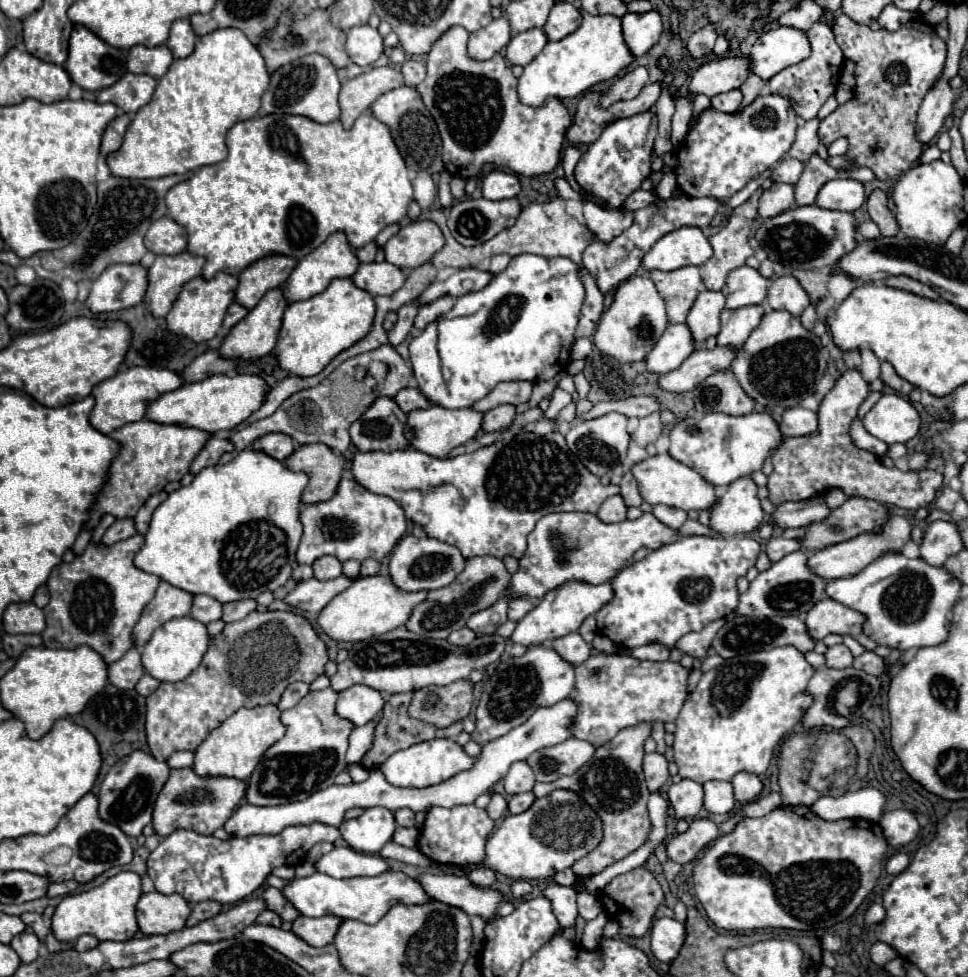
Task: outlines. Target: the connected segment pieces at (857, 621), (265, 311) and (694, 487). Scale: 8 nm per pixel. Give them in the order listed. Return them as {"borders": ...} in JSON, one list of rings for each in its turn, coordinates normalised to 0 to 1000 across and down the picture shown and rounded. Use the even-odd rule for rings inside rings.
{"borders":[[[[849,613],[833,629],[833,642],[841,654],[851,654],[857,648],[878,650],[888,656],[897,666],[905,662],[905,656],[893,648],[895,629],[884,623],[878,623],[862,613]]],[[[289,294],[279,296],[273,306],[246,331],[242,333],[242,337],[238,339],[238,343],[231,347],[229,351],[229,361],[233,361],[233,365],[273,365],[279,359],[283,359],[285,351],[287,351],[287,341],[291,335],[291,322],[295,316],[298,308],[293,304],[293,298]]],[[[690,464],[688,466],[676,466],[676,468],[661,472],[659,476],[653,478],[653,484],[659,490],[661,507],[671,517],[684,515],[684,517],[707,521],[707,523],[715,523],[715,521],[717,523],[727,523],[727,521],[736,523],[742,517],[740,501],[725,486],[721,486],[715,478],[694,470]]]]}

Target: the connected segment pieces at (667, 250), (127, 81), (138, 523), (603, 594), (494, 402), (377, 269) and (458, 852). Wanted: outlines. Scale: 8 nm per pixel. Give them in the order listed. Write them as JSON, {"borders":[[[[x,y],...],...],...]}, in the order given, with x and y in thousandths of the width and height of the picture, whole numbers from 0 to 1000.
{"borders":[[[[702,232],[682,243],[663,265],[667,277],[696,277],[709,271],[725,271],[736,263],[731,243],[721,232]]],[[[130,75],[122,85],[101,93],[101,105],[118,105],[128,116],[140,116],[149,110],[161,91],[161,81],[157,77],[138,77]]],[[[165,503],[165,505],[161,505],[161,507],[157,507],[149,517],[147,517],[147,521],[140,525],[140,529],[138,529],[138,539],[140,539],[140,544],[143,546],[151,546],[153,544],[153,539],[155,539],[155,531],[157,531],[157,525],[159,525],[159,521],[169,513],[174,509],[174,505],[171,503]]],[[[585,595],[583,599],[566,605],[558,617],[541,632],[535,636],[535,642],[529,648],[529,656],[531,658],[539,658],[539,660],[558,660],[562,656],[570,656],[576,652],[583,652],[587,648],[593,648],[599,644],[601,636],[614,627],[618,627],[618,623],[622,623],[622,619],[626,619],[630,613],[634,611],[634,603],[630,597],[620,597],[620,599],[612,599],[612,597],[603,597],[603,595]]],[[[519,390],[502,406],[492,410],[488,417],[502,423],[502,421],[506,421],[519,412],[537,415],[537,412],[543,412],[548,408],[548,402],[550,402],[548,390]]],[[[384,267],[374,269],[370,277],[364,281],[364,286],[372,296],[378,296],[384,302],[405,302],[417,292],[419,277],[401,267]]],[[[471,824],[465,828],[446,826],[440,834],[432,869],[450,883],[463,883],[463,885],[496,883],[500,879],[500,865],[508,849],[510,840],[504,836],[502,828],[494,828],[492,824]]]]}

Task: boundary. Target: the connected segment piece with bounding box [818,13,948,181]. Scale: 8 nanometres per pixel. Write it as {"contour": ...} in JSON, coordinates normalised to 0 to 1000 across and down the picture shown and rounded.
{"contour":[[[868,15],[862,21],[862,36],[864,44],[868,46],[870,54],[874,60],[884,64],[884,89],[882,89],[882,99],[868,107],[862,116],[857,116],[851,124],[847,124],[845,130],[845,140],[847,144],[855,150],[860,144],[866,140],[874,140],[878,150],[876,150],[876,163],[880,163],[886,171],[897,171],[909,185],[919,185],[928,183],[932,177],[936,177],[942,167],[948,165],[952,157],[952,148],[944,142],[944,126],[946,126],[946,114],[959,95],[959,91],[965,89],[965,85],[971,81],[977,64],[977,44],[975,40],[969,38],[965,28],[957,24],[955,19],[942,19],[936,26],[932,26],[928,32],[915,32],[907,30],[901,32],[897,26],[882,24],[876,15]]]}

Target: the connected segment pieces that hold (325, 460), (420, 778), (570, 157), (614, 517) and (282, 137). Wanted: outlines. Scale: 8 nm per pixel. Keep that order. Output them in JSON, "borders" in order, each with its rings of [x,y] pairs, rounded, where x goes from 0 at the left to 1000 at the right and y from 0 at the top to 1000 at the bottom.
{"borders":[[[[322,453],[310,455],[298,470],[295,476],[304,482],[314,482],[320,486],[320,494],[312,507],[314,515],[331,515],[345,509],[357,470],[347,466],[339,455]]],[[[446,756],[430,760],[421,767],[409,769],[399,781],[393,783],[397,795],[411,806],[444,806],[469,795],[475,789],[483,789],[490,783],[490,775],[486,775],[475,760],[469,756]]],[[[587,148],[587,150],[583,150],[583,155],[581,155],[581,171],[583,171],[585,185],[591,189],[591,193],[597,195],[601,202],[605,202],[605,195],[603,195],[603,193],[597,189],[597,185],[593,183],[593,171],[595,171],[599,159],[601,159],[601,157],[599,157],[599,153],[597,153],[595,148]]],[[[632,507],[632,509],[628,509],[624,515],[622,515],[622,519],[620,519],[620,523],[618,523],[618,529],[622,531],[622,533],[626,533],[626,535],[636,535],[636,533],[645,533],[647,531],[647,515],[645,515],[645,511],[640,509],[640,507]]],[[[382,114],[374,116],[370,120],[370,124],[366,126],[364,132],[355,132],[351,124],[343,124],[343,126],[326,126],[318,120],[312,118],[295,118],[295,116],[281,116],[281,118],[267,118],[262,122],[254,122],[244,126],[236,136],[233,136],[233,148],[236,148],[236,161],[223,169],[213,169],[200,175],[200,179],[192,185],[186,185],[184,189],[180,189],[176,195],[171,198],[171,211],[175,221],[184,226],[188,232],[192,232],[194,236],[194,257],[200,261],[207,261],[213,265],[211,277],[209,281],[213,286],[221,284],[225,277],[233,277],[233,279],[250,279],[258,269],[279,261],[279,259],[295,259],[302,263],[312,265],[314,261],[318,261],[320,257],[324,257],[333,247],[337,247],[337,243],[345,236],[355,236],[362,243],[362,251],[366,255],[382,249],[388,245],[388,241],[403,228],[411,228],[421,220],[421,210],[426,206],[426,189],[421,183],[421,171],[415,163],[415,159],[411,157],[411,150],[407,148],[403,130],[397,128],[395,124],[390,124]]]]}

